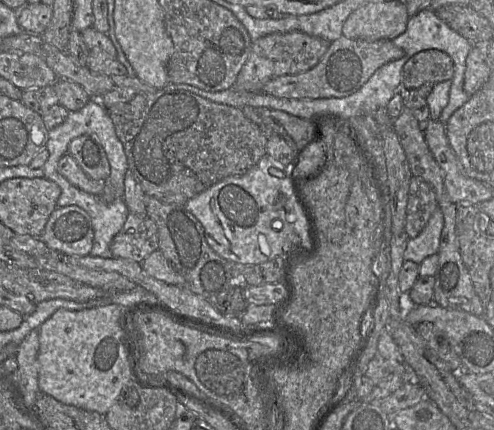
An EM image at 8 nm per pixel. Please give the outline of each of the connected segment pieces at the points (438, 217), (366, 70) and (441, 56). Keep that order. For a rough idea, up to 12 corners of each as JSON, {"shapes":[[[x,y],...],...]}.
{"shapes":[[[437,207],[407,241],[404,261],[420,264],[438,254],[443,222]],[[341,36],[310,70],[275,77],[278,98],[342,98],[401,59],[391,40]],[[424,50],[402,68],[401,90],[452,80],[454,64]]]}

